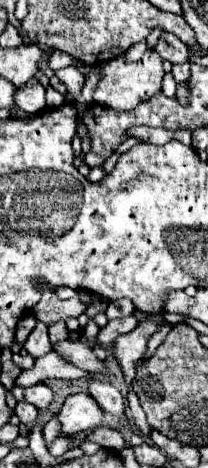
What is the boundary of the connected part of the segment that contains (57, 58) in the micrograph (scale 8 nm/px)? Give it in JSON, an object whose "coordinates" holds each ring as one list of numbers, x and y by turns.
{"coordinates":[[50,46,50,47,53,50,52,56,49,60,49,67,52,70,57,71,69,65,75,65,77,63,77,60,75,60,74,58,71,58,71,56,69,56,67,53,61,52,56,48,53,48,53,46]]}

